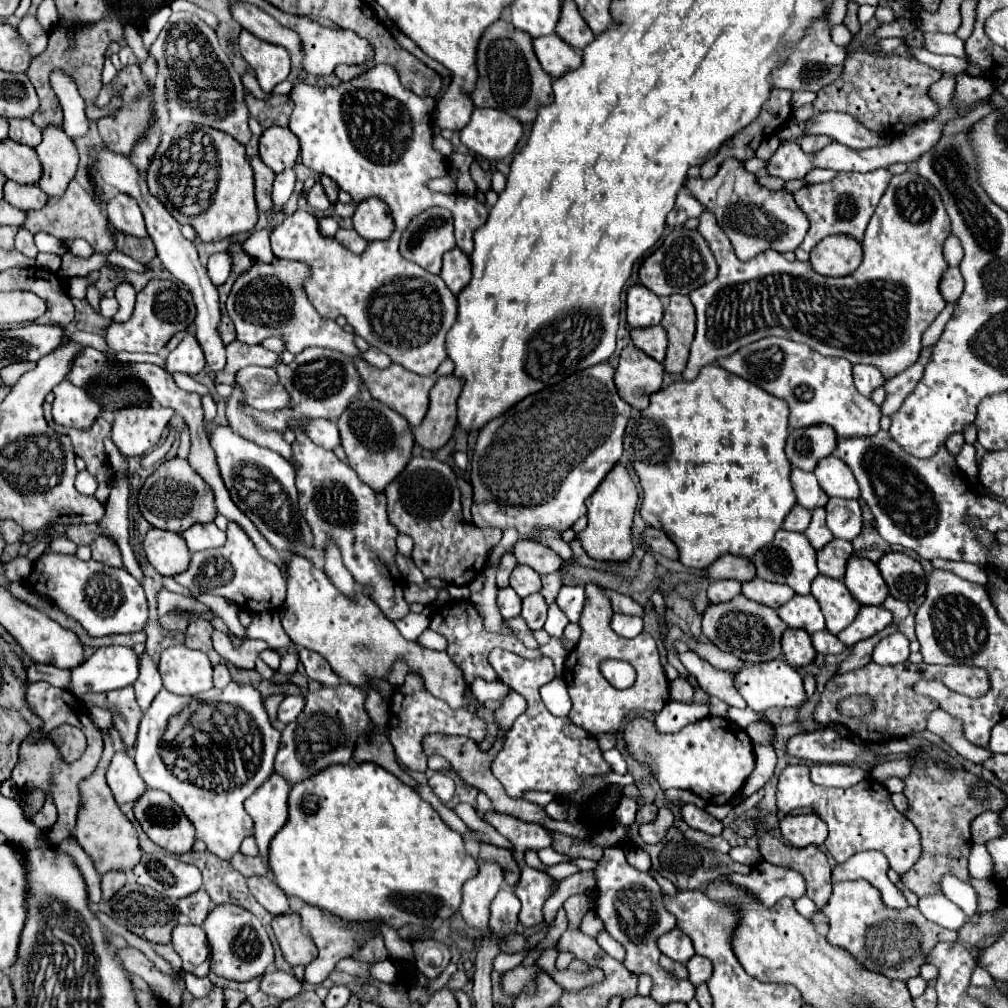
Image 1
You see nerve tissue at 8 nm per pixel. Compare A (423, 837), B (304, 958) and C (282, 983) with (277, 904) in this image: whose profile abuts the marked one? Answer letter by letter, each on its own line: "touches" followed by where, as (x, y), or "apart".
A: touches (279, 887)
B: touches (281, 914)
C: apart

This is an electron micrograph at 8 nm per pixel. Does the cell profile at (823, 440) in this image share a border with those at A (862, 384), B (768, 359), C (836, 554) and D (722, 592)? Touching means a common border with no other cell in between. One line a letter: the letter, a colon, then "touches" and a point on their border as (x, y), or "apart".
A: apart
B: touches (818, 424)
C: apart
D: apart

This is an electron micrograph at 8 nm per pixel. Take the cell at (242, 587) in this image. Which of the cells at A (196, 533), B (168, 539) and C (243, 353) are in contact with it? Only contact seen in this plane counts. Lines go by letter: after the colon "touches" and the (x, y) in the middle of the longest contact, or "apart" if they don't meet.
A: touches (214, 548)
B: touches (186, 568)
C: apart

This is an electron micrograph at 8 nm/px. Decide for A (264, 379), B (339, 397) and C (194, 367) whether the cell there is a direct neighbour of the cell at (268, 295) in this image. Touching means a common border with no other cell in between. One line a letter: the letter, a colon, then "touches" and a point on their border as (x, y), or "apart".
A: apart
B: touches (327, 348)
C: apart

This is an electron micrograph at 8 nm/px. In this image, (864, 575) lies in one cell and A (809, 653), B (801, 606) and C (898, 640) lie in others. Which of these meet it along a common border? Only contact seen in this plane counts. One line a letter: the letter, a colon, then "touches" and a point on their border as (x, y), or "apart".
A: apart
B: apart
C: apart

